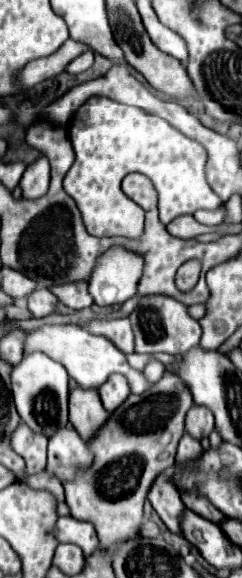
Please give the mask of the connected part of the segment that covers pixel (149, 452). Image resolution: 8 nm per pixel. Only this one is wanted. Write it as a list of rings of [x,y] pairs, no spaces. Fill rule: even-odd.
[[[166,372],[164,378],[152,384],[144,394],[140,396],[130,394],[128,400],[110,414],[106,424],[88,442],[88,448],[94,454],[94,462],[84,470],[82,468],[76,470],[76,476],[72,480],[64,480],[64,490],[66,490],[66,504],[70,500],[70,514],[78,520],[94,524],[100,538],[100,548],[112,550],[116,542],[138,536],[138,530],[142,526],[142,508],[148,490],[158,474],[174,466],[176,444],[184,434],[184,416],[192,404],[194,404],[192,394],[188,392],[186,384],[176,374]]]

